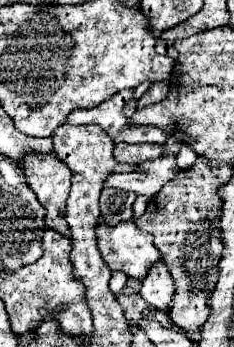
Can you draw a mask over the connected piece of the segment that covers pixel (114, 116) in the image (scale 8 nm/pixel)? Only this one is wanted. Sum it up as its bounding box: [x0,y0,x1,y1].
[66,90,170,145]

